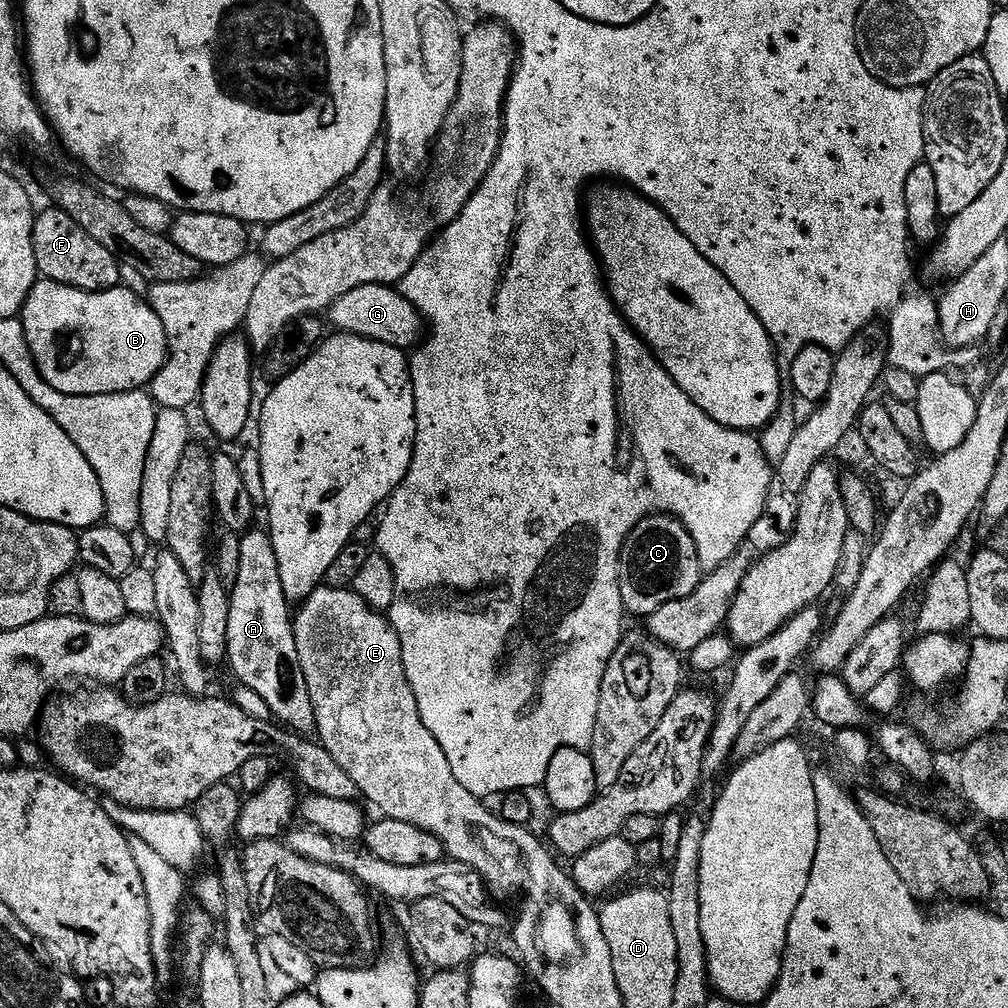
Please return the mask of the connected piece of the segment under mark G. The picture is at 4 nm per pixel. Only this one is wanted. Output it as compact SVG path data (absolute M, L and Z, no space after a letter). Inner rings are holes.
M367 284L342 294L327 309L327 319L337 333L361 336L367 340L377 340L401 350L412 350L421 343L426 325L419 310L395 287L386 284ZM329 316L329 317L328 317Z

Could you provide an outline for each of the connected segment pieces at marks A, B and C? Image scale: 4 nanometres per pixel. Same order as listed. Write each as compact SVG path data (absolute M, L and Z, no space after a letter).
M253 526L240 540L238 580L230 588L227 667L232 667L243 687L254 690L266 702L269 713L283 727L297 734L315 733L314 706L310 702L310 690L306 690L302 662L298 662L294 608L286 598L286 590L282 590L272 538L263 527Z
M37 279L18 319L24 323L26 342L42 378L67 396L105 396L151 385L168 356L168 339L151 304L141 297L140 300L127 286L105 292L83 292L53 280Z
M667 514L648 516L634 526L620 551L620 593L625 613L647 618L666 602L694 594L702 569L692 534L681 520Z

